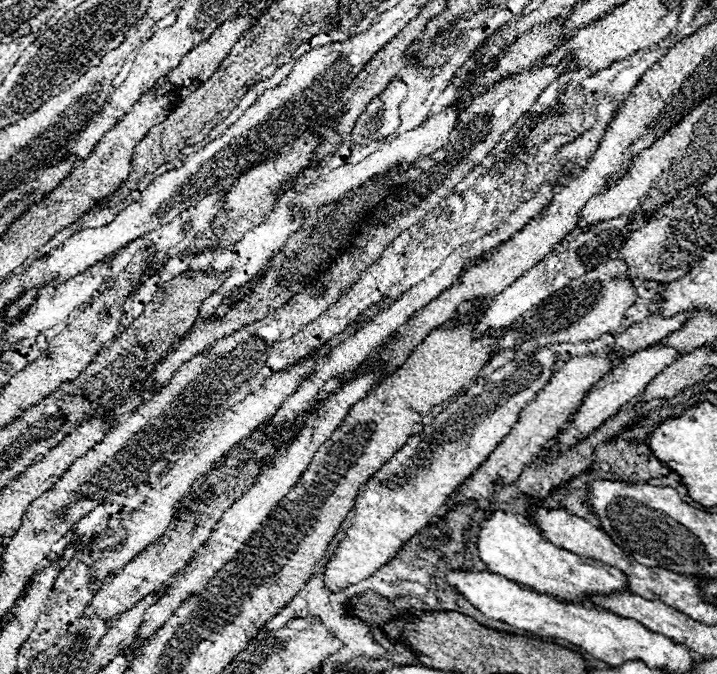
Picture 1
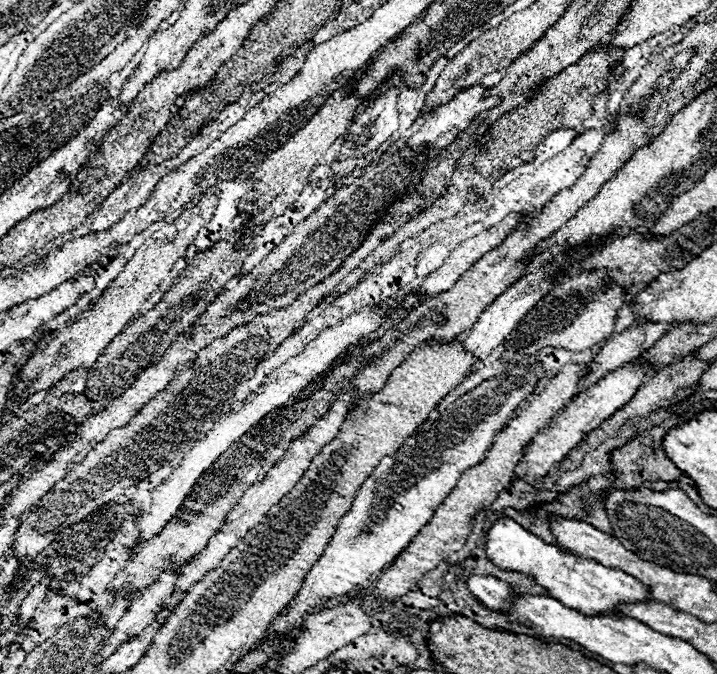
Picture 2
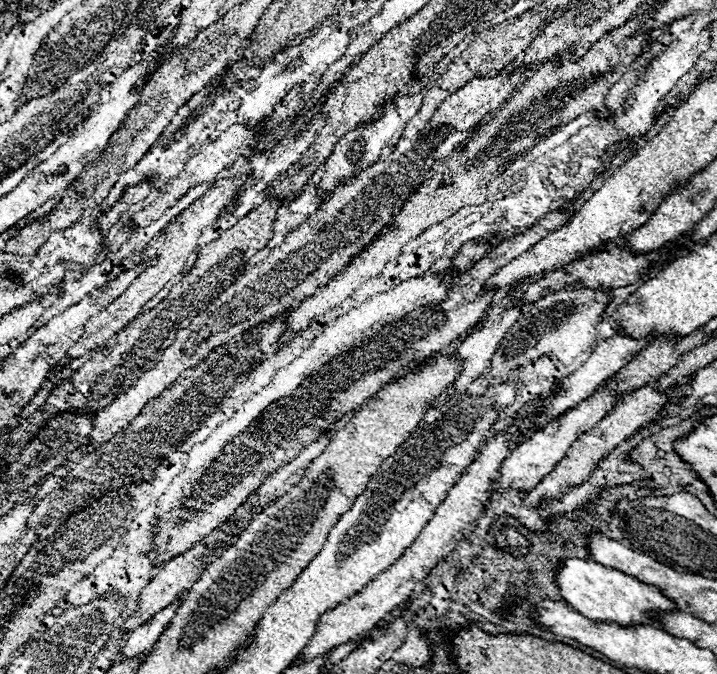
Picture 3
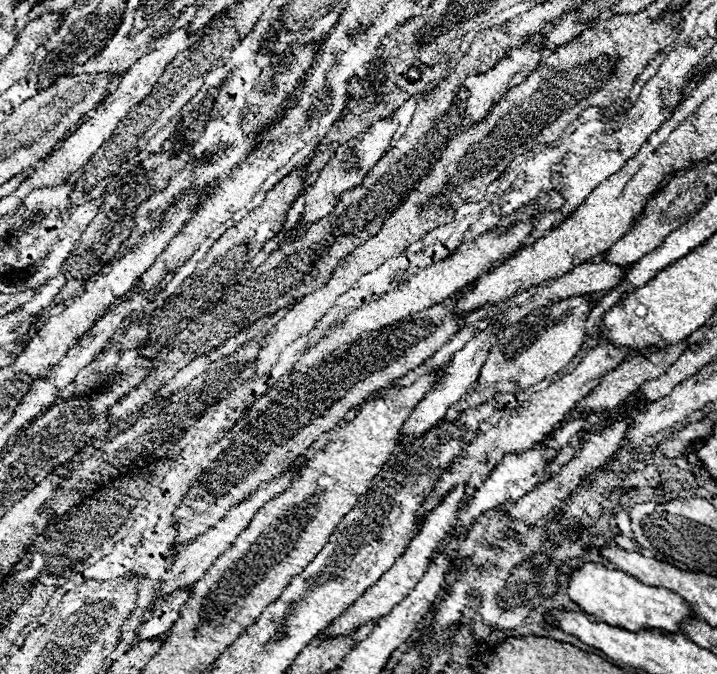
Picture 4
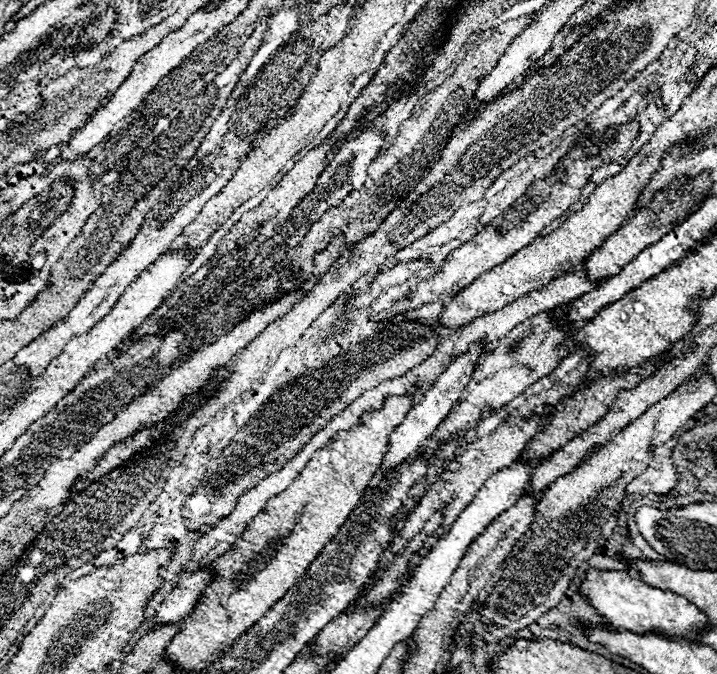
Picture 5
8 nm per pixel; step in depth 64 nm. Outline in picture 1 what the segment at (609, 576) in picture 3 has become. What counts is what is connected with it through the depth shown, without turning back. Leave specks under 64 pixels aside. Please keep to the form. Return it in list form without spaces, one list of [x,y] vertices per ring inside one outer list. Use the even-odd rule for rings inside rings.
[[[496,510],[488,518],[482,520],[478,540],[476,540],[478,556],[486,564],[486,570],[500,574],[516,584],[524,584],[536,592],[552,594],[572,602],[586,602],[582,596],[588,592],[592,594],[610,594],[610,592],[624,592],[626,576],[608,564],[602,564],[592,558],[576,556],[570,550],[564,550],[540,536],[540,532],[528,524],[528,520],[516,514]]]

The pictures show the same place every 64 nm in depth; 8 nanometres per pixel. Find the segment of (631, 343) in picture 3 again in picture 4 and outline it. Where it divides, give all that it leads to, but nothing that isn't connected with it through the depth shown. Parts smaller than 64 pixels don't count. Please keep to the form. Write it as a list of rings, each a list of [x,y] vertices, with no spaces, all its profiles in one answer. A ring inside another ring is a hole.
[[[604,340],[604,342],[600,342],[570,374],[562,376],[558,382],[554,382],[554,384],[548,386],[546,390],[532,394],[526,402],[522,402],[522,406],[518,406],[518,408],[510,410],[508,414],[504,414],[502,420],[500,420],[492,430],[480,434],[480,436],[464,450],[464,454],[460,456],[460,462],[458,462],[450,472],[446,472],[446,474],[442,476],[440,484],[436,486],[434,494],[424,502],[422,510],[424,510],[424,512],[430,512],[432,508],[436,508],[436,506],[440,504],[440,500],[444,498],[446,490],[452,488],[452,484],[470,482],[470,486],[476,490],[476,488],[484,482],[484,478],[488,476],[488,472],[490,472],[496,464],[500,464],[500,460],[502,460],[504,454],[522,452],[522,448],[532,448],[540,436],[548,434],[562,418],[566,418],[568,412],[570,412],[570,408],[576,408],[576,404],[578,404],[588,392],[594,390],[594,386],[598,384],[598,380],[600,380],[604,374],[608,374],[610,370],[614,370],[616,366],[620,366],[620,364],[626,360],[628,354],[630,354],[630,348],[618,348],[618,346],[614,346],[614,344],[610,344],[610,342]]]

